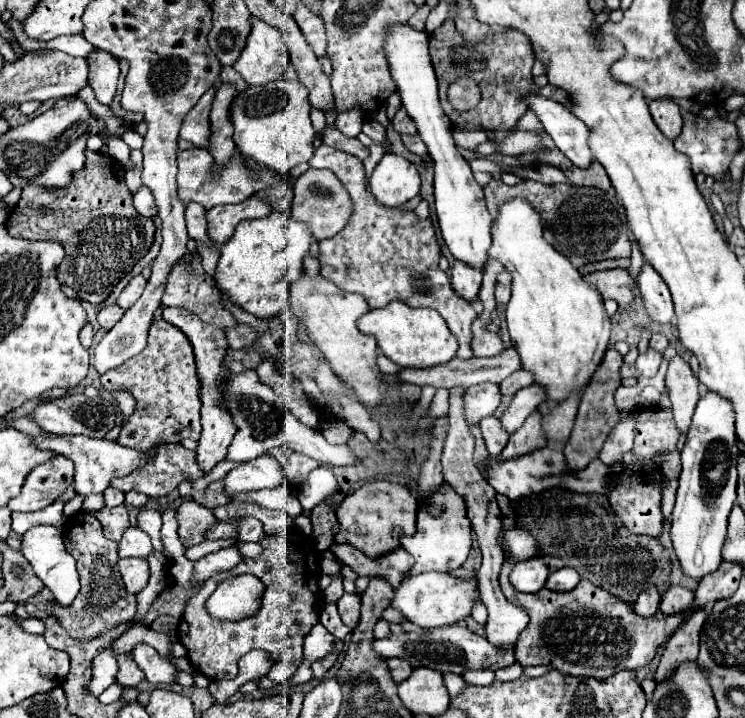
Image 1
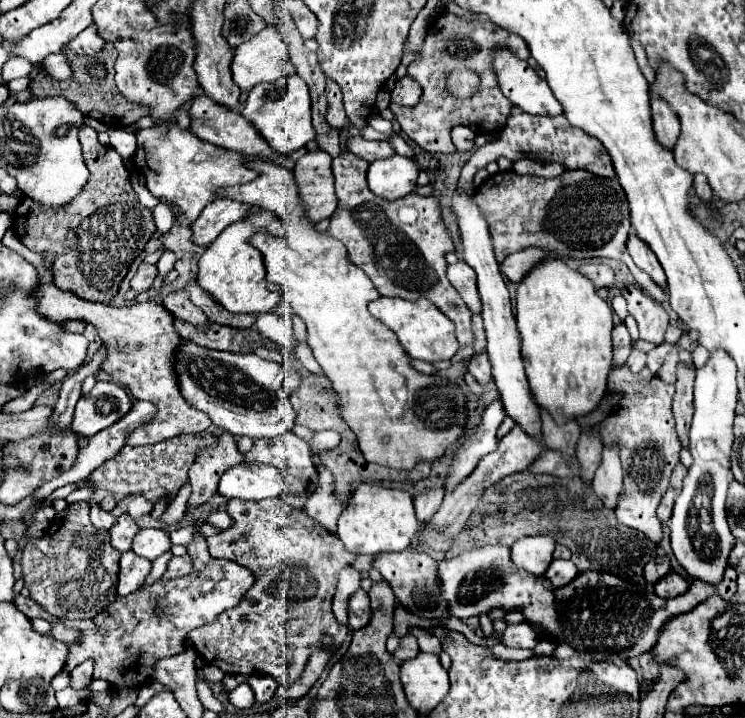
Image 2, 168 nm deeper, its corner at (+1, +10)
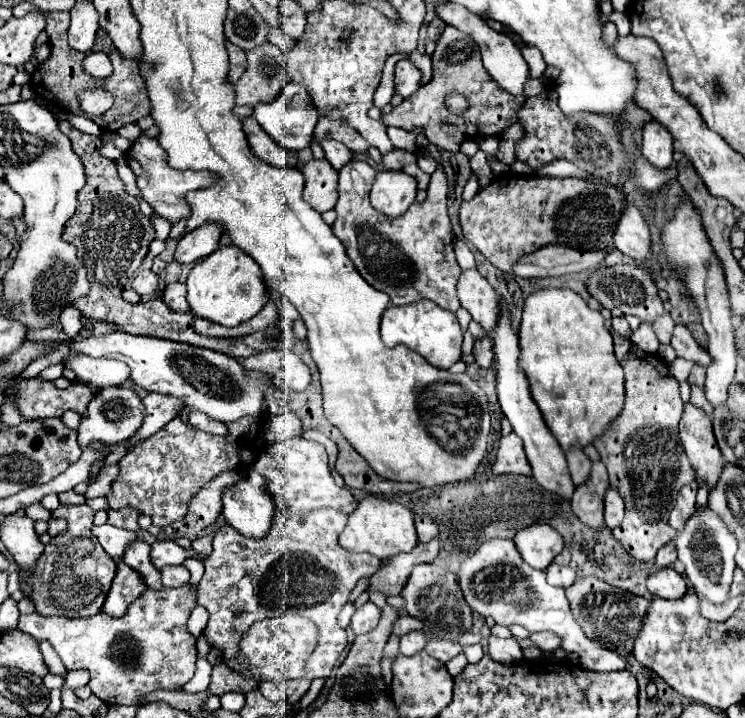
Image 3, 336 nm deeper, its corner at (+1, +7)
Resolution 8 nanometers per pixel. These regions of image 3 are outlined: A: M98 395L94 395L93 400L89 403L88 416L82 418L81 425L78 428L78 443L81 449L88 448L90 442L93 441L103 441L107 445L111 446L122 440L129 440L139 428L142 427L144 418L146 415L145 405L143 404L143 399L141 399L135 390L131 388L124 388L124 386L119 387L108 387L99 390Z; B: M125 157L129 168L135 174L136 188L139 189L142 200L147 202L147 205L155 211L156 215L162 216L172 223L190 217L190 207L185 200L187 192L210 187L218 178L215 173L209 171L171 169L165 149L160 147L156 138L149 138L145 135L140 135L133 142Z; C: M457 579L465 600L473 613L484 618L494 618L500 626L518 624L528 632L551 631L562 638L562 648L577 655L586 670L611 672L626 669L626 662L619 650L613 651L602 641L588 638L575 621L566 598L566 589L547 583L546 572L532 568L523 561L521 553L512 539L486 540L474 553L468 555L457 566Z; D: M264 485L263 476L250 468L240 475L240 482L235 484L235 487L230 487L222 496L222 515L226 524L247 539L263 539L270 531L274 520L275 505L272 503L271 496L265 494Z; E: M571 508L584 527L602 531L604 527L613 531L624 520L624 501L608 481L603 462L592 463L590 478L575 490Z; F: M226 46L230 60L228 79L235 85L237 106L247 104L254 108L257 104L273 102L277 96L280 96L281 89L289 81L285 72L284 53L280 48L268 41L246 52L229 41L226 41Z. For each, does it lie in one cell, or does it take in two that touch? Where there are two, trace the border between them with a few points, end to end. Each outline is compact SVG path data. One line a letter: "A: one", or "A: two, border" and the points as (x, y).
A: one
B: one
C: one
D: one
E: two, border (609, 486), (605, 490), (603, 497), (603, 520), (605, 526)
F: two, border (246, 52), (246, 67), (234, 84)

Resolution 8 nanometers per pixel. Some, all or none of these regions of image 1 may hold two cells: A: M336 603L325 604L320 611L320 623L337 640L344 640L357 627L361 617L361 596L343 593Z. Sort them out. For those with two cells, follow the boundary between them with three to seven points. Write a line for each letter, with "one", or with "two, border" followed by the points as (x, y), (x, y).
A: two, border (335, 603), (341, 620), (352, 629)

